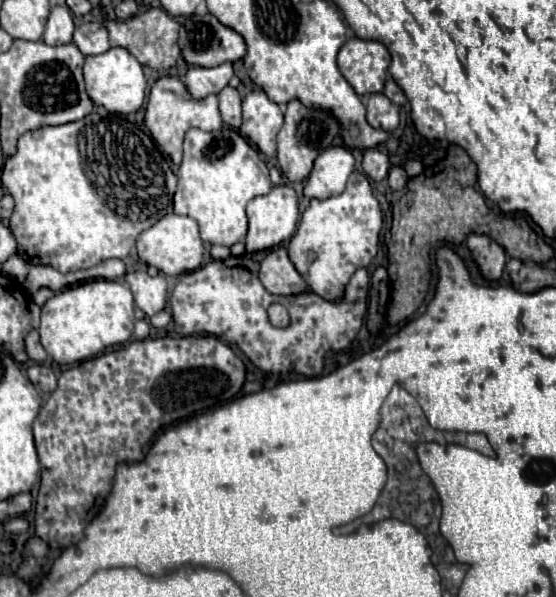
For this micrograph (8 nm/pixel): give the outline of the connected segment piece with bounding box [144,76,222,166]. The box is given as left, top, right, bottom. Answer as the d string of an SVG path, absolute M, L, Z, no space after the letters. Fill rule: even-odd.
M160 76L158 80L154 80L154 84L150 88L144 122L146 122L146 128L150 130L152 138L160 144L160 148L172 156L174 166L178 166L182 160L182 140L190 128L200 128L200 130L208 130L208 132L222 128L222 118L218 112L218 98L206 96L202 100L194 100L188 94L184 82L174 76Z

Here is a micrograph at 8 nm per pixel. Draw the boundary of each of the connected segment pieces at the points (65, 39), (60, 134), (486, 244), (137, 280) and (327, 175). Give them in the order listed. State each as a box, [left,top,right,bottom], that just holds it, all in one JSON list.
[[44,6,74,46],[2,112,176,272],[466,234,506,280],[126,272,168,316],[304,146,354,200]]

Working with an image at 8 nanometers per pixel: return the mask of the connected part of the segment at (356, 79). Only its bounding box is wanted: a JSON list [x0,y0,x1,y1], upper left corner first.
[338,38,390,96]

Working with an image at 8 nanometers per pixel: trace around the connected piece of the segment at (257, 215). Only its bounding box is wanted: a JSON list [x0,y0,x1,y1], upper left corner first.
[246,184,298,252]

